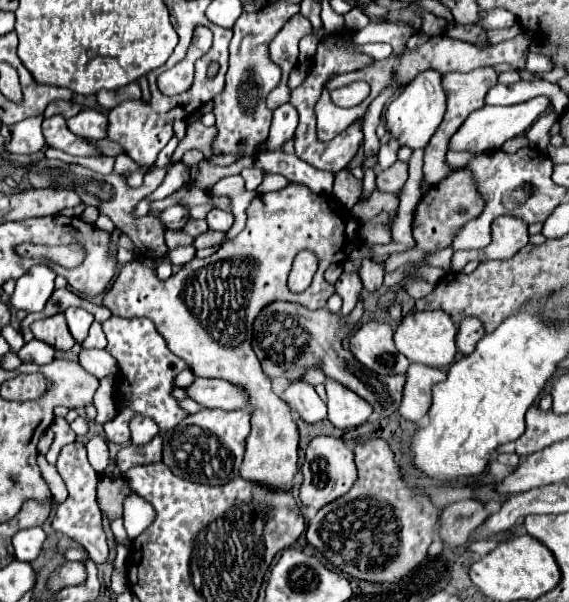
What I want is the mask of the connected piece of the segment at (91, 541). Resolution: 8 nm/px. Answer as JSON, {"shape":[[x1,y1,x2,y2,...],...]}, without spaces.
{"shape":[[79,441,67,443,59,451,57,471,59,471,59,475,63,477,63,481,67,485,69,497,67,497,67,501,63,505,57,505,51,525,53,525,55,531,59,531,59,533,67,535,69,539,73,539,75,543,79,543,97,565,103,565,107,561,107,557,109,557,109,549,107,549,107,543,105,543,103,527,101,527,103,515,101,515,101,511,99,511,99,507,95,503,97,473,95,473,95,469,87,461,87,449,85,449,85,445,79,443]]}

